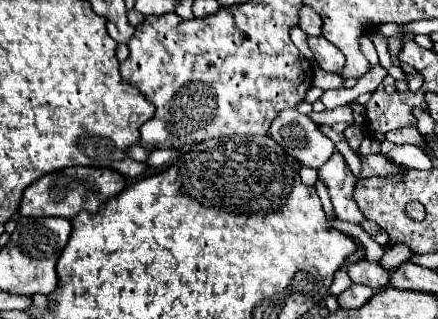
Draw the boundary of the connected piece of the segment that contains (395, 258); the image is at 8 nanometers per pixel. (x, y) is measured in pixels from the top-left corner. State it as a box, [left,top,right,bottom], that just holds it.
[381,247,411,271]

